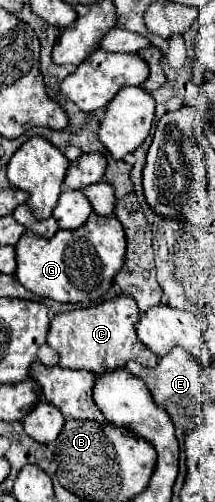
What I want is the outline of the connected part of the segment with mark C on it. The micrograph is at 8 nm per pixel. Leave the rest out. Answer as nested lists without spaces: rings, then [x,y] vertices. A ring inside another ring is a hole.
[[[121,295],[95,307],[55,315],[47,333],[47,343],[57,351],[59,365],[67,369],[85,369],[95,375],[103,375],[107,371],[123,369],[127,361],[137,361],[143,367],[155,367],[159,359],[137,339],[137,321],[139,309],[135,299]]]

